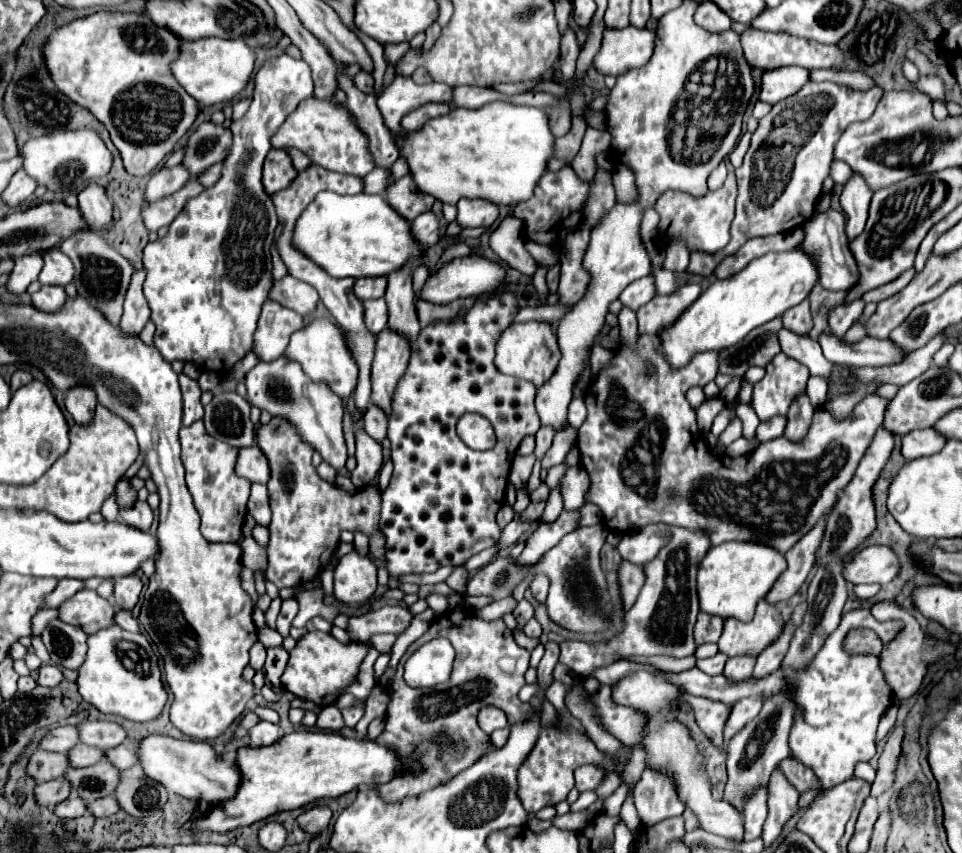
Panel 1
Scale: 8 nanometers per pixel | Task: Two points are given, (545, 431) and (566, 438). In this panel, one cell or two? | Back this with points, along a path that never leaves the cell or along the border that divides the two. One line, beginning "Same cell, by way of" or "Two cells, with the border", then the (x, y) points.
Two cells, with the border (541, 460), (544, 457), (544, 454), (546, 454), (546, 452), (550, 449), (550, 446), (552, 446), (552, 442), (554, 441), (557, 431)

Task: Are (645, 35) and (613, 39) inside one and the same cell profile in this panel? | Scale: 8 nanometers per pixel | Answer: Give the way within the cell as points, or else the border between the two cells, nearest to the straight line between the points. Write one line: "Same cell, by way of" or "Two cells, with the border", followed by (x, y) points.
Same cell, by way of (628, 42)

